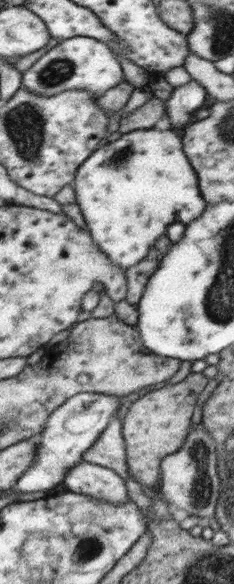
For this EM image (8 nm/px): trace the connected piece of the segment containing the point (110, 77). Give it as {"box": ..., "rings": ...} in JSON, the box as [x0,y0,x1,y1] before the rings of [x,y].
{"box":[22,36,124,98],"rings":[[[89,36],[62,39],[22,74],[22,87],[42,96],[56,96],[64,91],[85,90],[98,98],[109,88],[119,85],[124,80],[120,61],[115,57],[113,50],[107,43]]]}

